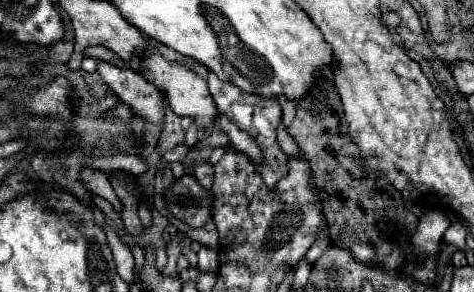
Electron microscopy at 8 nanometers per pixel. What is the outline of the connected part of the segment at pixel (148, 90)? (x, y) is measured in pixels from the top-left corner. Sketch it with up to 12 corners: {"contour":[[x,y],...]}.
{"contour":[[97,61],[97,73],[123,103],[163,123],[161,93],[139,71]]}

